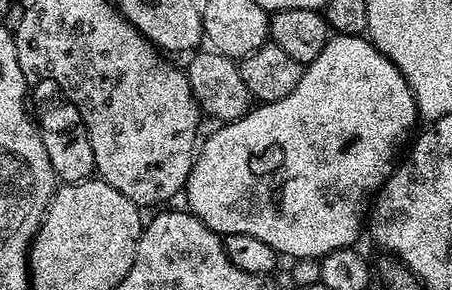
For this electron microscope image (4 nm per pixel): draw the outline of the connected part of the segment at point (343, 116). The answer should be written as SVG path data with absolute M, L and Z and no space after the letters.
M331 35L324 50L320 50L320 54L311 64L303 67L300 82L296 82L296 90L292 90L292 94L288 94L288 98L280 98L280 102L271 104L259 103L257 106L251 107L238 120L218 126L218 129L207 140L205 137L201 141L194 157L194 165L186 179L184 197L186 196L187 205L185 204L185 207L204 226L223 237L232 234L252 234L256 238L260 238L260 242L268 242L268 246L272 246L272 250L282 258L290 256L289 258L294 260L313 260L324 257L337 248L355 247L359 243L358 235L364 232L364 217L368 212L368 201L394 172L396 161L400 156L398 148L407 147L408 141L415 131L414 123L419 123L419 120L418 107L408 82L404 82L404 74L400 74L400 70L396 70L396 66L388 57L380 54L380 50L376 50L376 46L370 43L365 35Z

